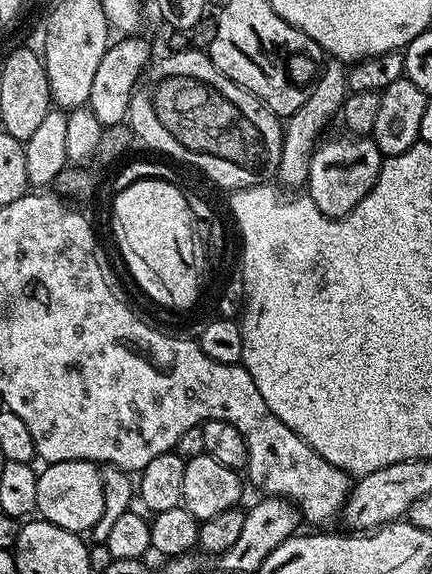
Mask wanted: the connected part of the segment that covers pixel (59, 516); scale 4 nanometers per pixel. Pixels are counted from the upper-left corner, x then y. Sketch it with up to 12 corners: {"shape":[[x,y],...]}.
{"shape":[[50,462],[36,513],[78,536],[103,516],[96,462]]}

